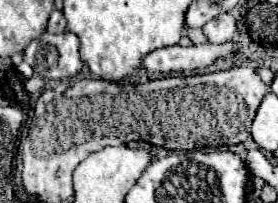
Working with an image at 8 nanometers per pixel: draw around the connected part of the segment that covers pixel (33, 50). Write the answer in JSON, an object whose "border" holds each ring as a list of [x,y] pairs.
{"border":[[[73,32],[41,34],[25,48],[23,58],[43,80],[71,78],[83,68],[83,60],[79,56],[79,36]]]}

